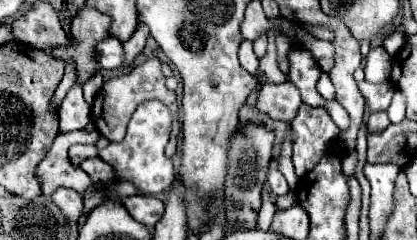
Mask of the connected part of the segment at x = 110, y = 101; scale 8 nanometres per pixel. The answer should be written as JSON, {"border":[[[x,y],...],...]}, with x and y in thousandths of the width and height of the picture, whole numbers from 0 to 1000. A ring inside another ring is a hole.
{"border":[[[365,238],[326,279],[317,279],[307,304],[278,321],[278,329],[259,329],[249,338],[240,388],[235,388],[235,454],[240,471],[230,479],[230,413],[225,413],[225,446],[221,446],[221,496],[225,496],[225,521],[230,538],[240,538],[240,554],[259,579],[259,588],[293,588],[297,563],[302,563],[302,513],[312,504],[321,454],[341,429],[341,421],[355,421],[355,413],[384,413],[393,438],[408,446],[412,479],[417,479],[417,513],[412,513],[412,563],[408,563],[408,588],[403,588],[403,613],[398,613],[398,646],[417,646],[422,629],[422,588],[427,588],[427,546],[432,546],[432,513],[422,496],[427,479],[427,421],[422,421],[422,388],[417,379],[403,379],[398,371],[398,321],[388,313],[388,288],[384,288],[384,246]]]}

